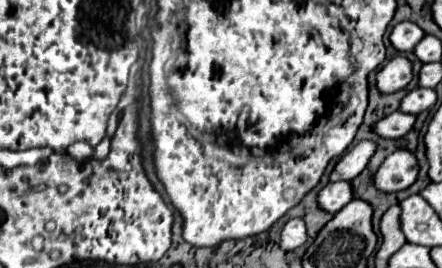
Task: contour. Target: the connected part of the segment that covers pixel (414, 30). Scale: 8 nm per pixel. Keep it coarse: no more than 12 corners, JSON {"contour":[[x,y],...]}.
{"contour":[[400,22],[390,32],[398,52],[410,52],[424,38],[414,22]]}

